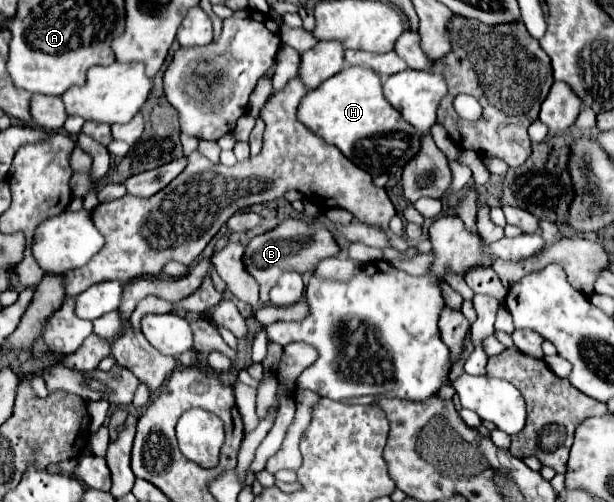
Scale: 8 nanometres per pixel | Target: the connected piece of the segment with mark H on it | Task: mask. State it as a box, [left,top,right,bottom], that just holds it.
[296,66,420,176]

